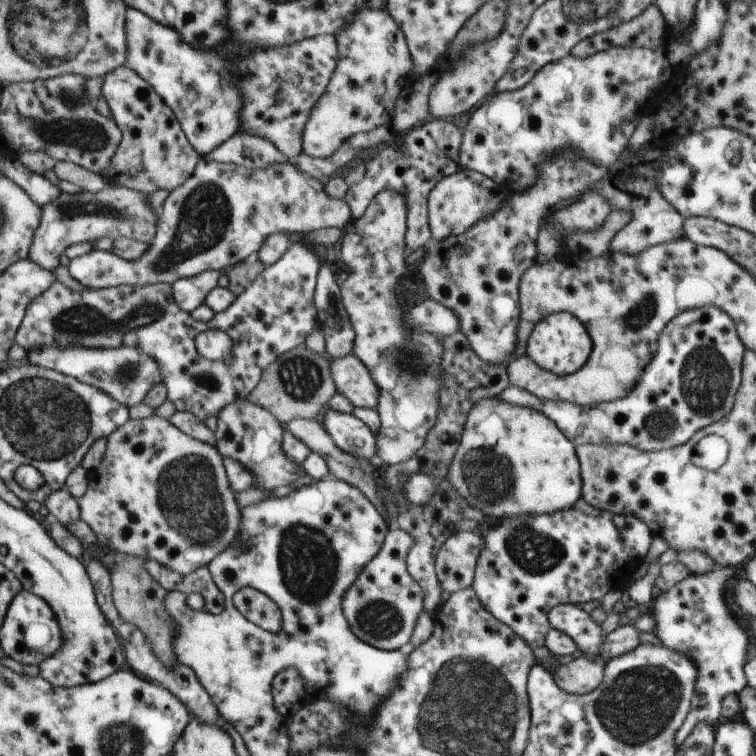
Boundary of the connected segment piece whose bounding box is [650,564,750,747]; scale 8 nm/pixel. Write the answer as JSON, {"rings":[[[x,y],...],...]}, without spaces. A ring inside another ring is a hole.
{"rings":[[[714,565],[705,574],[691,574],[678,584],[669,586],[666,591],[656,591],[651,615],[656,622],[653,631],[670,650],[676,650],[698,666],[697,690],[684,724],[676,736],[679,747],[694,730],[696,724],[706,722],[718,727],[722,720],[720,710],[722,700],[728,694],[739,693],[746,685],[744,665],[748,656],[748,634],[730,609],[726,592],[730,582],[742,575],[738,566]]]}

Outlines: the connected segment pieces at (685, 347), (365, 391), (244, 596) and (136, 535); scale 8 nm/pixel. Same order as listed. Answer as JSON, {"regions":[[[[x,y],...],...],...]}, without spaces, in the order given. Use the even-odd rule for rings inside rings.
{"regions":[[[[716,306],[686,310],[673,320],[658,338],[658,354],[654,353],[654,362],[646,366],[642,382],[637,382],[638,386],[624,398],[593,407],[581,406],[540,399],[514,385],[497,396],[504,402],[534,408],[546,414],[575,447],[583,444],[628,445],[643,451],[659,451],[680,446],[698,430],[726,418],[726,414],[732,412],[742,380],[746,348],[734,320]]],[[[354,354],[330,362],[334,386],[346,396],[354,407],[377,409],[380,403],[380,388],[371,372]]],[[[254,587],[243,588],[234,598],[238,610],[254,624],[270,631],[282,630],[282,612],[274,598]]],[[[152,415],[145,419],[130,419],[126,426],[116,430],[110,438],[108,454],[104,458],[104,465],[97,468],[96,474],[98,480],[90,480],[90,490],[84,498],[79,499],[82,506],[82,519],[84,519],[98,534],[100,544],[109,546],[121,555],[132,554],[140,558],[150,558],[160,560],[162,564],[180,572],[182,574],[192,574],[194,570],[201,569],[204,566],[210,566],[220,554],[228,550],[241,534],[243,525],[243,509],[238,502],[237,492],[234,492],[233,486],[228,476],[225,457],[217,446],[212,446],[207,442],[202,442],[190,434],[186,434],[182,428],[178,428],[171,419],[166,419],[158,415]]]]}

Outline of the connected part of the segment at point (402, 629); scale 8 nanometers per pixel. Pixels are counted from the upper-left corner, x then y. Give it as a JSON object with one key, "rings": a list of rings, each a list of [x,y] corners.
{"rings":[[[391,526],[382,550],[366,564],[342,599],[344,618],[348,620],[352,632],[380,650],[395,651],[404,646],[412,636],[418,614],[422,612],[424,590],[408,570],[408,556],[413,541],[405,530]]]}

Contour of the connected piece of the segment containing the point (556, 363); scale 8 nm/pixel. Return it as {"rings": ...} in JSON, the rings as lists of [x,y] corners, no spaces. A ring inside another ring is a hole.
{"rings":[[[557,312],[543,318],[528,333],[528,356],[540,368],[553,372],[560,376],[570,376],[577,373],[578,370],[589,362],[592,352],[592,338],[588,334],[584,325],[569,312]]]}

